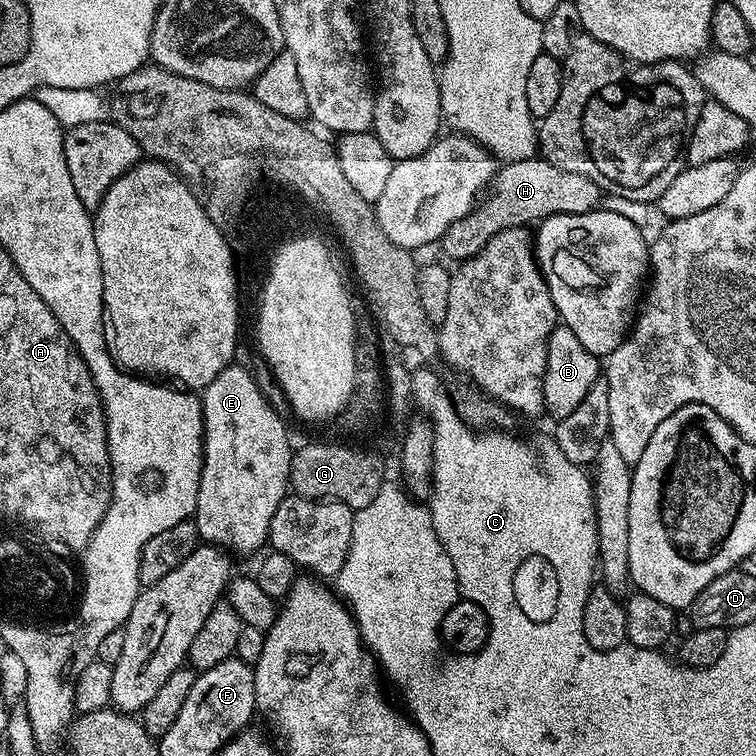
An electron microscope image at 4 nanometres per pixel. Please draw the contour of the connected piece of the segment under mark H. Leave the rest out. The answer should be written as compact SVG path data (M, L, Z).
M543 158L509 160L497 171L487 195L472 211L450 225L446 234L440 236L438 248L455 262L463 262L479 254L482 246L486 246L486 242L490 242L496 234L502 234L502 230L536 226L540 221L558 214L594 212L601 204L599 186L583 174L562 170Z

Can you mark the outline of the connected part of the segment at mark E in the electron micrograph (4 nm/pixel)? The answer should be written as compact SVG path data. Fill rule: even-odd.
M236 362L229 364L227 368L222 370L222 374L218 374L218 378L214 378L214 382L210 382L202 389L200 405L204 415L204 465L200 475L198 502L196 503L194 519L196 521L196 529L203 543L222 548L229 554L237 552L240 556L248 556L251 552L256 552L260 547L265 547L268 544L270 518L274 518L274 510L278 510L278 506L284 501L284 497L289 495L290 485L288 479L290 478L290 462L292 461L294 444L288 441L288 428L284 425L283 418L272 409L271 402L264 397L263 390L256 385L255 378L246 369L239 368L238 365L239 363Z

